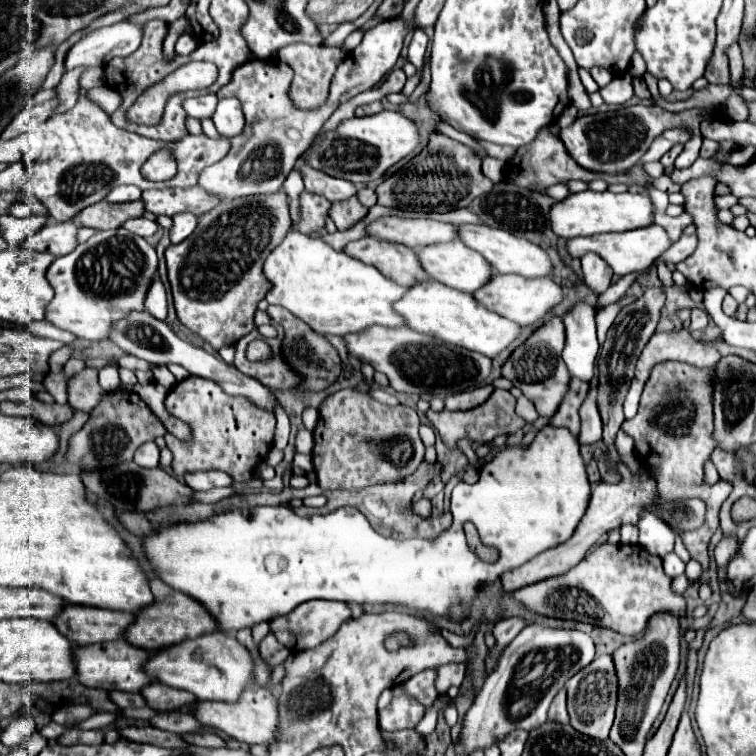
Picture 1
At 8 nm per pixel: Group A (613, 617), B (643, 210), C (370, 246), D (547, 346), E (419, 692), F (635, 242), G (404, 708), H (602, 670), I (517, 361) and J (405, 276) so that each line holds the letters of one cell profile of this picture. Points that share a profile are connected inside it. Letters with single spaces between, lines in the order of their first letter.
A
B
C J
D I
E
F
G
H

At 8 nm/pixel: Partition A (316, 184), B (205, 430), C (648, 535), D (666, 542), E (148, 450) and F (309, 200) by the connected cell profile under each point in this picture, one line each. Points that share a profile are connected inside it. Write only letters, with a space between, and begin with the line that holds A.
A
B
C D
E
F

